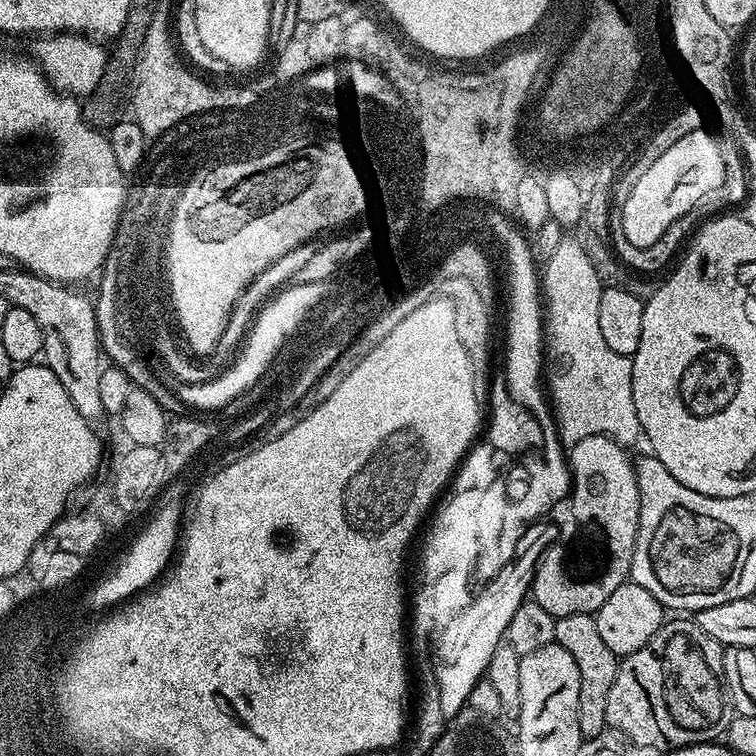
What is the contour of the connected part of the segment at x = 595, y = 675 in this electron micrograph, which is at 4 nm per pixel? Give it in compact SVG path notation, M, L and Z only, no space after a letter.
M590 612L582 614L566 614L559 617L556 622L555 643L561 644L569 652L570 658L574 658L578 666L578 726L581 737L596 736L606 728L606 694L610 694L610 686L614 686L614 674L618 658L598 630L598 622L595 615Z

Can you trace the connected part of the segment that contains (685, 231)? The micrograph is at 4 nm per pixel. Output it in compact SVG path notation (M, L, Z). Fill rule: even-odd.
M728 134L725 136L719 139L720 149L724 155L724 184L718 186L718 190L710 190L705 196L698 198L698 202L694 202L694 206L690 206L690 210L686 210L686 214L682 214L682 218L678 218L678 222L670 222L670 226L666 226L666 231L662 234L662 238L658 238L658 242L654 242L654 246L635 248L630 246L630 242L626 242L624 236L619 234L613 235L610 243L621 264L637 274L652 274L648 272L660 272L664 267L667 269L673 263L677 253L681 251L685 241L699 229L701 224L727 213L731 209L728 208L731 204L737 204L737 206L744 204L745 197L748 195L748 184L750 181L746 175L746 165L735 139ZM672 255L674 255L673 260Z

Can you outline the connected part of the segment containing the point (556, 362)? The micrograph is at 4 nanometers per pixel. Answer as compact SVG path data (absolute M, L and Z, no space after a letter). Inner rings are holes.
M579 239L564 240L542 264L542 303L544 324L544 355L546 361L546 392L550 397L556 432L564 446L582 442L591 436L609 436L617 444L631 446L641 439L638 410L634 410L632 393L632 357L614 354L602 338L598 326L598 302L602 287L586 250L582 250Z

